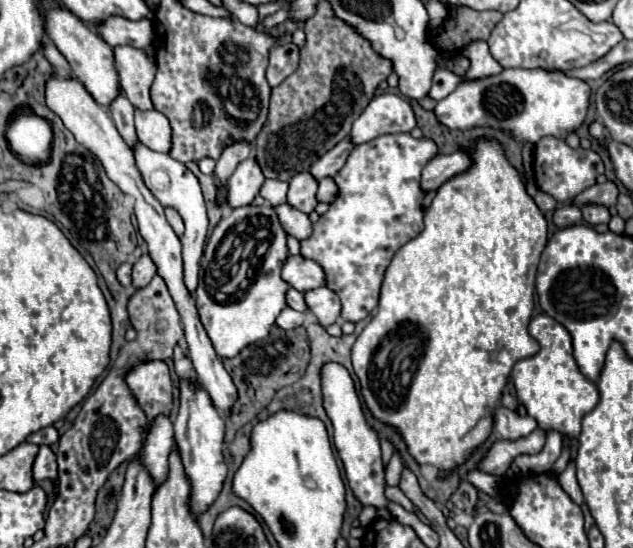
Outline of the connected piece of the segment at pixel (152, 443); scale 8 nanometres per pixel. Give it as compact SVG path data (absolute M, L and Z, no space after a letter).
M157 417L151 427L145 447L143 447L143 465L149 469L155 485L163 483L167 477L167 457L173 445L173 423L169 417Z

